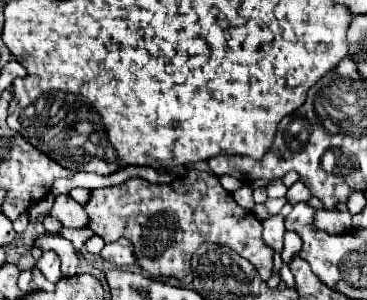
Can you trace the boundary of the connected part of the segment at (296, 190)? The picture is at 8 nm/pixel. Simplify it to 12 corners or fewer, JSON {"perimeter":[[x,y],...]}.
{"perimeter":[[297,182],[287,190],[289,204],[307,202],[311,198],[309,188]]}

